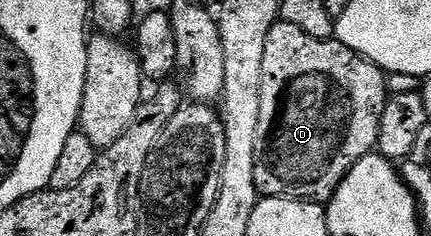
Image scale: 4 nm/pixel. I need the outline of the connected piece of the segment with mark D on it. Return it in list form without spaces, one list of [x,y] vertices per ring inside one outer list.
[[[279,20],[267,32],[267,48],[263,48],[263,96],[259,96],[259,128],[257,129],[257,163],[255,164],[255,188],[258,195],[267,198],[300,198],[311,202],[328,203],[337,186],[351,172],[359,160],[377,150],[379,124],[383,120],[383,108],[387,101],[387,74],[381,67],[368,62],[359,54],[354,54],[351,48],[343,43],[329,39],[316,39],[308,35],[303,28],[293,23]]]

